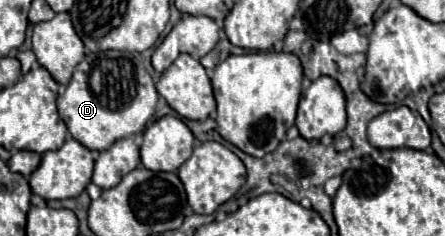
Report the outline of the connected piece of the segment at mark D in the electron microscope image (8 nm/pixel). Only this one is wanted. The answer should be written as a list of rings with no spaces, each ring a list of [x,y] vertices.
[[[87,53],[75,67],[71,83],[57,97],[59,115],[69,133],[91,151],[105,151],[117,139],[141,133],[155,113],[157,89],[137,53]]]

